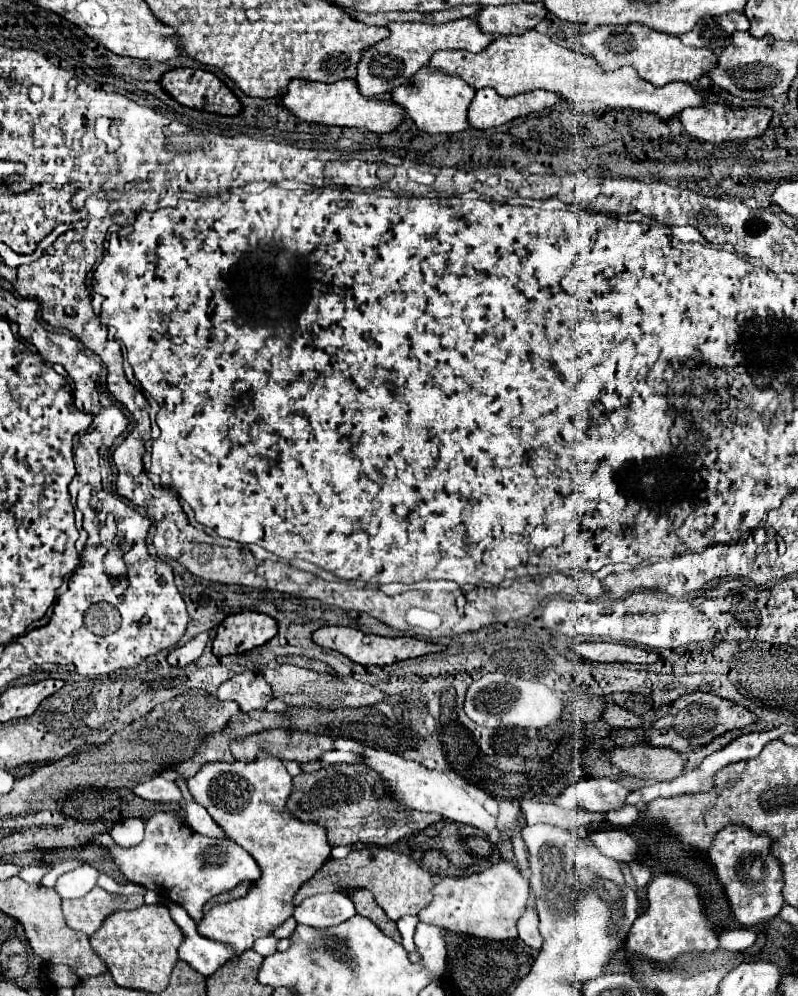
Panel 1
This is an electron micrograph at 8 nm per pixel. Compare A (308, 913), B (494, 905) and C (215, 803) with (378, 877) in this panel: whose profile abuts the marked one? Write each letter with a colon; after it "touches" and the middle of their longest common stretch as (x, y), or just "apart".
A: touches (319, 893)
B: touches (430, 899)
C: touches (306, 881)

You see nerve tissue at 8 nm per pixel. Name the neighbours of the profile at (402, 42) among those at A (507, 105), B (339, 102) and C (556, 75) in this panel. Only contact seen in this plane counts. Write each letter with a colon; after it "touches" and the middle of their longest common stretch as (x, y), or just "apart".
A: apart
B: touches (363, 94)
C: touches (461, 49)

